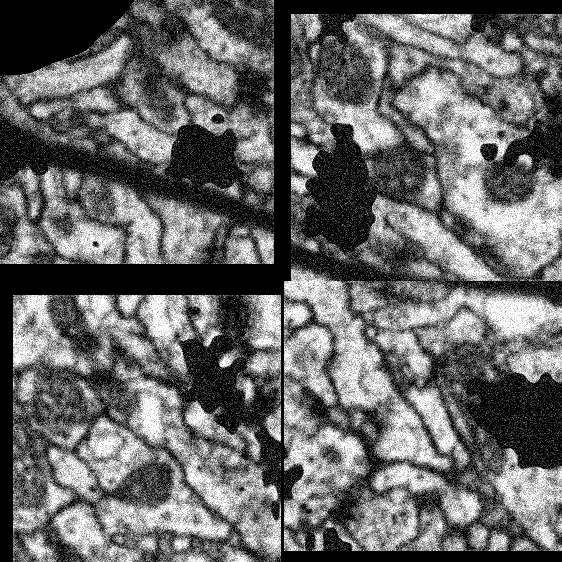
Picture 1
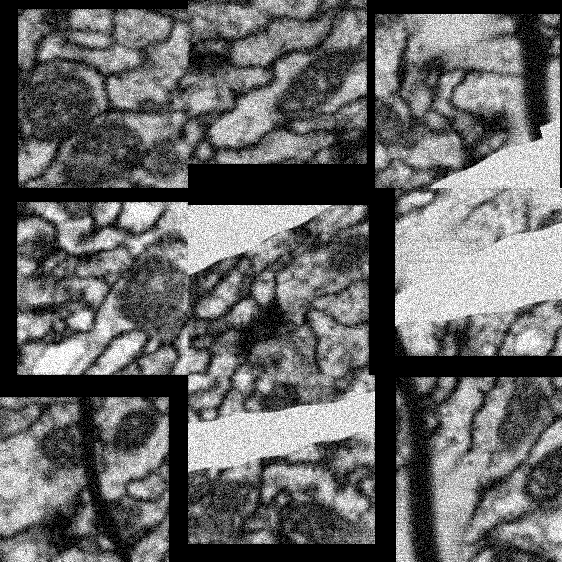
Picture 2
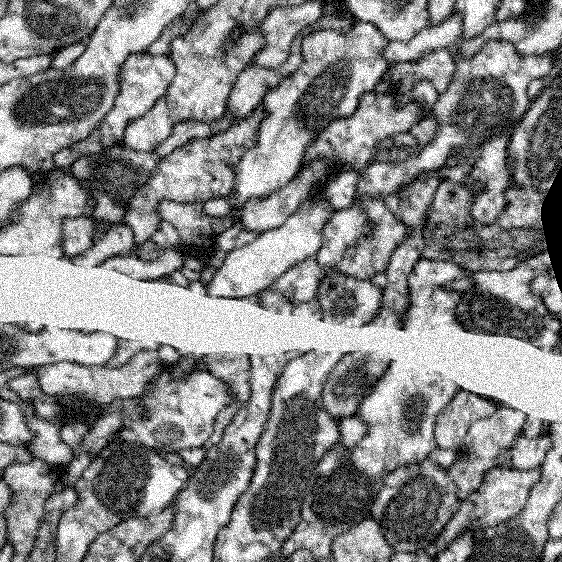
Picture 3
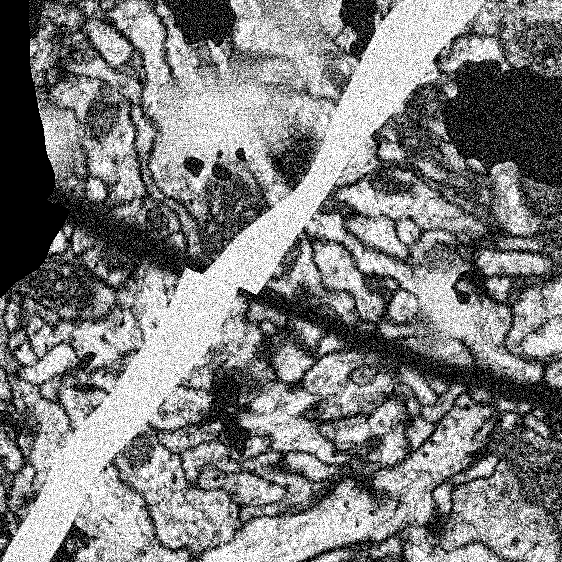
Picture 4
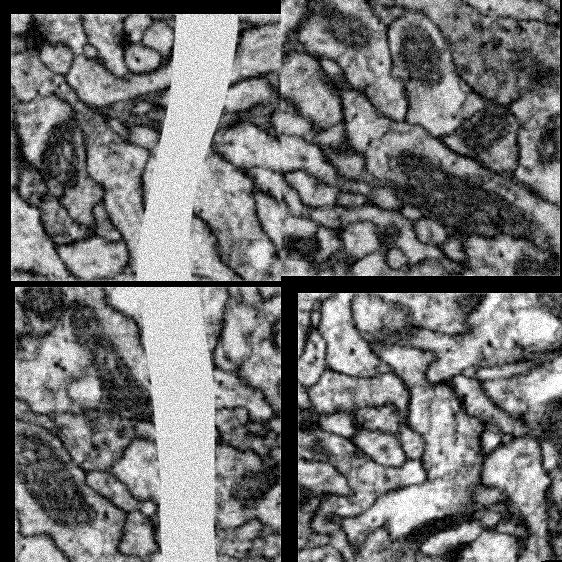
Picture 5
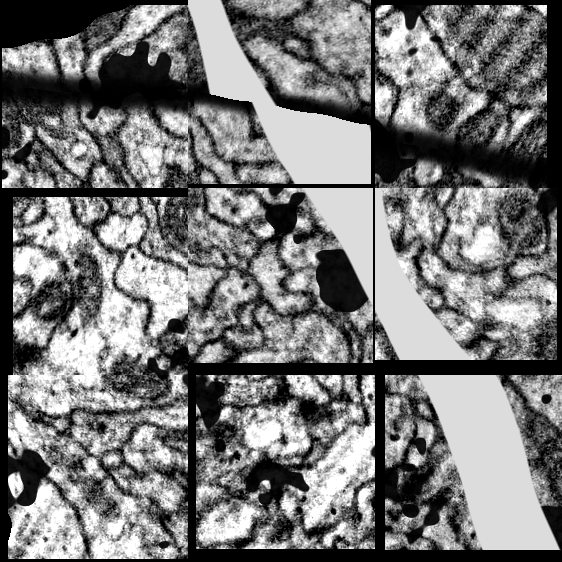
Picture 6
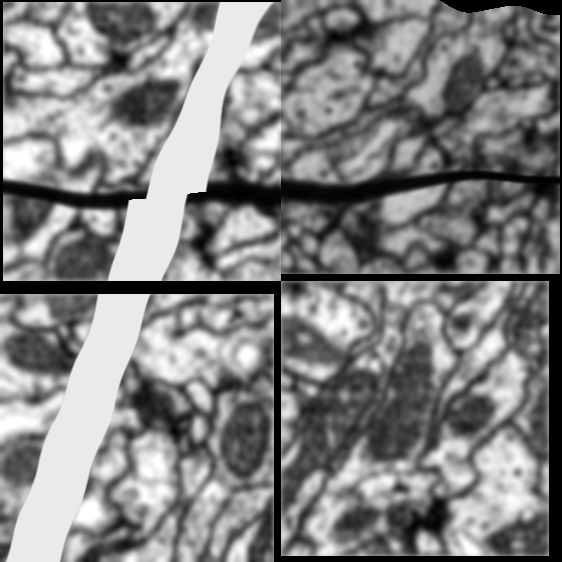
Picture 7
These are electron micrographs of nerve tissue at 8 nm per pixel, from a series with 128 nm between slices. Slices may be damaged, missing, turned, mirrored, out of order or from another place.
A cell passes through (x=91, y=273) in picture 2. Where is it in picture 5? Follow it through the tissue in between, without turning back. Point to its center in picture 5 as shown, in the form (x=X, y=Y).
(x=58, y=57)

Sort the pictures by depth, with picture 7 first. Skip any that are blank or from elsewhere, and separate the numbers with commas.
7, 3, 2, 1, 5, 6, 4

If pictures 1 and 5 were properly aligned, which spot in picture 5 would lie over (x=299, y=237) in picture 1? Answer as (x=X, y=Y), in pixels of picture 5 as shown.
(x=374, y=198)

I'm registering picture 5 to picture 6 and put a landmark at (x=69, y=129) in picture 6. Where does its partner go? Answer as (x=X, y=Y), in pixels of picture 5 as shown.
(x=73, y=170)

